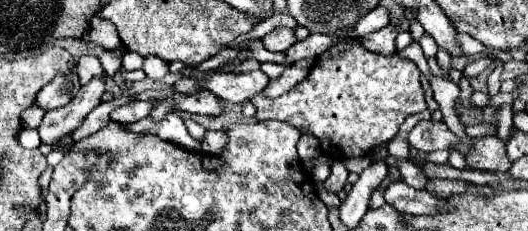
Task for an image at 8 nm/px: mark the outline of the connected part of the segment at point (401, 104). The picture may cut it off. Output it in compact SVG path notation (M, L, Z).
M351 37L345 41L339 41L337 45L321 53L315 59L315 65L309 71L309 75L299 85L295 85L289 93L277 99L269 99L263 93L257 93L251 99L251 103L257 107L255 121L265 123L275 119L275 121L293 125L301 133L317 137L321 143L321 151L331 159L363 157L363 153L367 153L369 149L389 143L409 115L421 113L423 109L427 109L425 91L421 87L421 73L413 61L399 57L397 53L391 53L391 55L371 53L363 49L363 45L357 39L351 39Z

